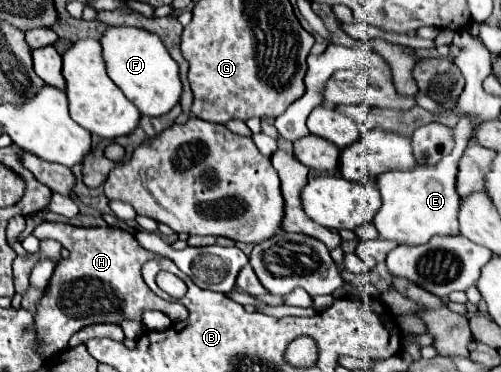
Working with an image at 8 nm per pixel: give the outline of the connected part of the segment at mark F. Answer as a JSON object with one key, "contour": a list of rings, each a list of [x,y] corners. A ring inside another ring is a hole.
{"contour":[[[128,25],[108,27],[102,33],[100,45],[108,77],[142,111],[142,115],[164,115],[180,101],[182,83],[178,77],[178,63],[170,57],[156,33]]]}

